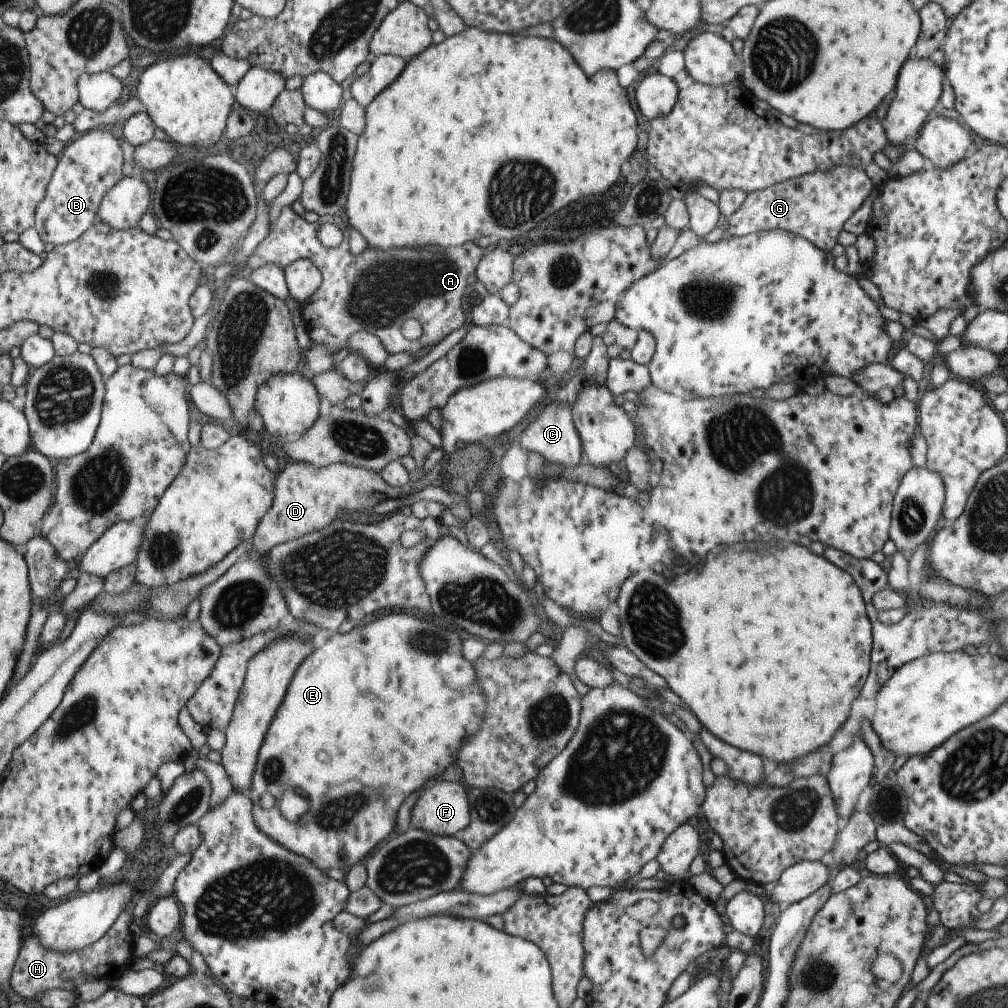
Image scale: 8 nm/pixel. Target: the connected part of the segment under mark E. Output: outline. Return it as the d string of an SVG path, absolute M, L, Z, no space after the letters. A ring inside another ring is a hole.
M399 611L398 613L385 613L377 618L371 619L364 625L354 626L350 631L340 634L335 633L329 637L322 646L313 648L313 650L299 663L290 678L285 694L281 699L281 704L277 707L269 726L267 727L263 742L257 753L255 768L251 775L250 788L247 790L251 801L251 814L253 822L265 836L268 836L279 846L286 848L292 853L305 858L306 861L313 863L321 870L328 870L333 867L347 869L350 865L359 860L379 842L385 838L395 826L396 812L399 808L399 802L405 800L411 792L420 790L426 782L441 780L441 774L449 765L455 764L459 747L462 745L463 738L472 737L479 729L484 717L486 698L482 693L482 688L476 677L476 670L472 662L467 661L461 655L461 641L465 636L460 632L453 632L445 626L437 626L432 617L425 615L409 614ZM299 788L303 794L309 796L311 802L311 814L307 812L299 822L287 822L281 818L277 810L276 800L285 792L285 790L295 790ZM375 802L379 802L381 810L385 810L387 816L379 816L379 824L369 824L363 826L365 818L375 812Z

